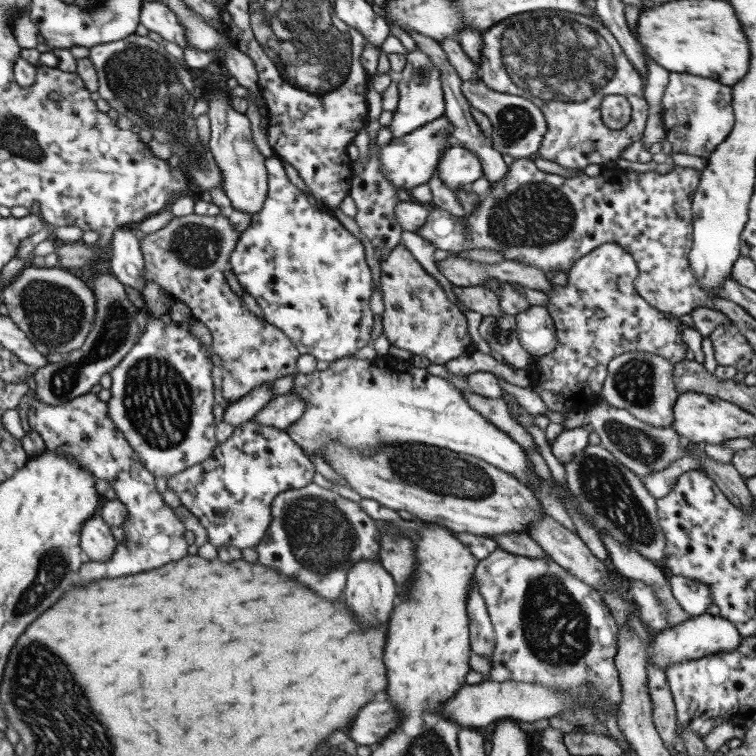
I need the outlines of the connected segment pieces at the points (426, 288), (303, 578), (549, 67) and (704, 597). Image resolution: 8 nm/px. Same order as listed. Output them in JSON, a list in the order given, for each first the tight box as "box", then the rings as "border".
[{"box":[380,243,473,364],"border":[[[404,243],[398,244],[380,262],[380,283],[383,293],[383,334],[392,346],[426,356],[431,363],[446,364],[449,360],[471,352],[473,342],[468,333],[466,316],[446,295],[440,282],[430,275],[412,256]]]},{"box":[255,484,380,598],"border":[[[308,484],[302,489],[290,489],[278,494],[271,502],[271,522],[255,547],[260,564],[268,568],[276,568],[286,576],[292,576],[324,598],[338,598],[346,584],[348,569],[360,559],[380,561],[380,539],[378,522],[372,520],[363,512],[360,504],[347,498],[342,498],[337,492],[326,490],[316,484]]]},{"box":[479,10,651,172],"border":[[[536,10],[510,16],[509,18],[498,22],[498,24],[491,26],[487,31],[483,32],[483,42],[482,64],[479,69],[480,80],[486,84],[488,88],[495,90],[496,92],[522,96],[522,98],[530,100],[530,102],[536,104],[543,113],[548,130],[546,130],[544,140],[542,140],[542,144],[537,151],[537,155],[542,159],[554,161],[566,169],[581,169],[582,172],[584,172],[584,168],[586,168],[588,164],[599,164],[604,168],[605,162],[618,160],[618,158],[620,158],[620,153],[622,153],[626,147],[641,140],[644,134],[647,117],[651,111],[649,105],[646,103],[645,96],[643,95],[644,80],[642,80],[640,73],[636,71],[633,64],[628,60],[628,57],[623,52],[623,49],[615,37],[602,22],[597,22],[589,16],[573,14],[572,12],[560,10]]]},{"box":[669,575,713,616],"border":[[[672,575],[669,582],[674,599],[690,616],[704,614],[713,605],[710,588],[703,582],[682,575]]]}]

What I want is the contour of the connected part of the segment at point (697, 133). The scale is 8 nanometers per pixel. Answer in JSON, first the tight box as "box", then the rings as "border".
{"box":[662,72,735,158],"border":[[[669,72],[669,82],[662,96],[665,114],[663,128],[676,154],[708,158],[728,138],[735,123],[732,87],[712,78],[688,73]]]}

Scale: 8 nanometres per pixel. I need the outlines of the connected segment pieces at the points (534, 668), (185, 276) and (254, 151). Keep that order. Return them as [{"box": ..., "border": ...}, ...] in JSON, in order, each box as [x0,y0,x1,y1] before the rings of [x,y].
[{"box":[474,549,622,714],"border":[[[495,549],[488,557],[479,560],[474,571],[474,582],[486,603],[495,632],[496,646],[490,680],[546,685],[558,691],[568,691],[578,699],[584,685],[592,685],[608,697],[608,705],[612,705],[610,711],[618,714],[622,701],[622,684],[614,664],[618,653],[618,626],[597,590],[551,558],[518,556],[502,549]]]},{"box":[140,212,301,403],"border":[[[222,212],[214,216],[200,216],[191,213],[186,216],[174,216],[164,228],[156,230],[140,240],[144,258],[144,274],[148,281],[157,282],[167,293],[172,302],[182,301],[190,308],[190,316],[207,326],[212,334],[214,352],[222,359],[221,393],[229,403],[232,403],[251,390],[266,383],[275,381],[282,376],[295,374],[296,362],[301,355],[296,345],[273,324],[264,322],[248,310],[243,299],[232,291],[226,281],[223,267],[228,264],[231,253],[235,250],[239,238],[238,231],[230,223],[230,219]]]},{"box":[208,95,268,215],"border":[[[210,95],[208,118],[211,125],[209,148],[222,171],[222,188],[231,201],[233,209],[253,215],[264,207],[267,197],[268,173],[264,164],[266,157],[252,141],[252,127],[245,114],[239,114],[231,106],[231,99],[226,95]]]}]

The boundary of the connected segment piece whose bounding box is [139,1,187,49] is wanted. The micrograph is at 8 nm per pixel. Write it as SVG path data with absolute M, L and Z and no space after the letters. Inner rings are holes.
M143 2L139 15L139 23L148 30L158 33L164 42L173 42L185 49L184 26L178 21L176 14L161 2Z

